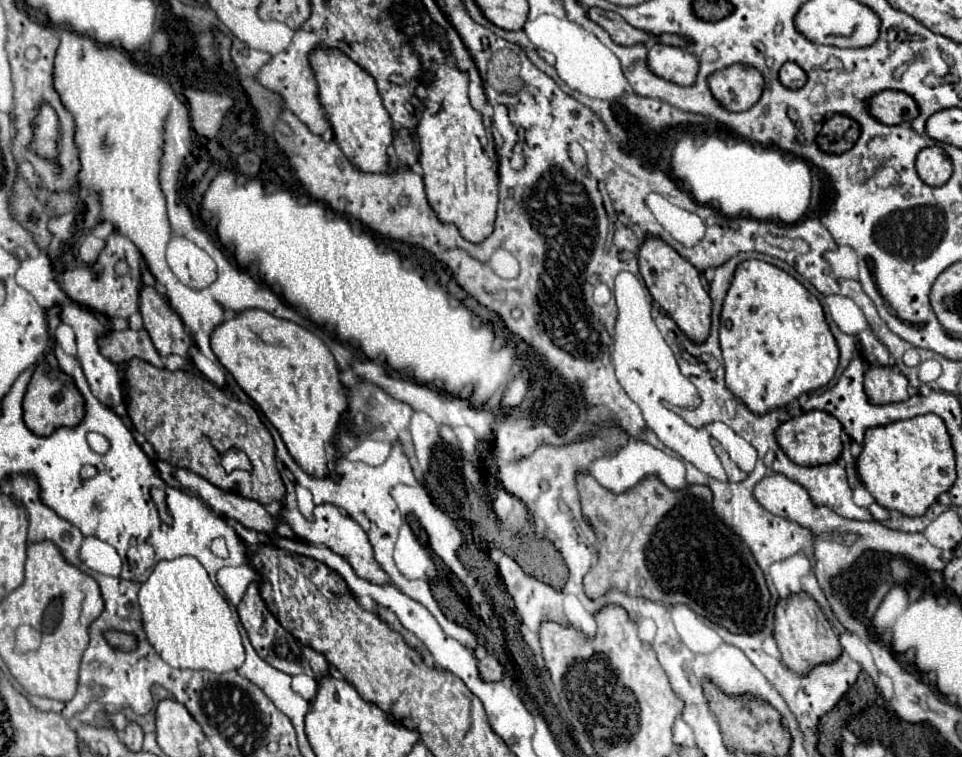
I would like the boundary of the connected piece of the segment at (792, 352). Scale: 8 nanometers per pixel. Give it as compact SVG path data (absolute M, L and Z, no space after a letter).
M758 259L742 261L734 271L720 315L720 349L726 367L726 387L756 415L786 407L800 393L824 387L838 369L840 353L820 301L792 275Z

